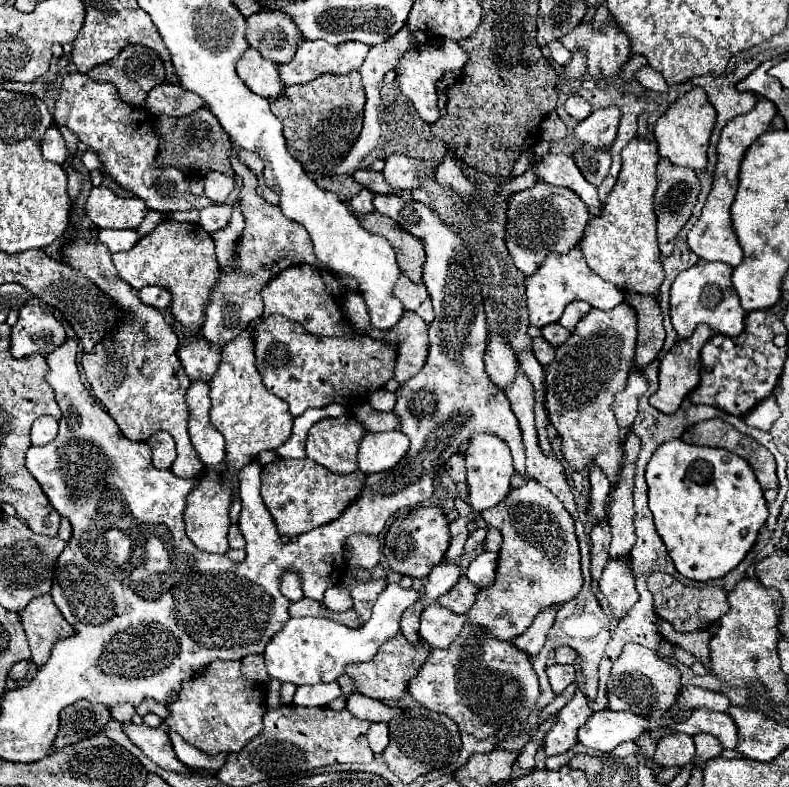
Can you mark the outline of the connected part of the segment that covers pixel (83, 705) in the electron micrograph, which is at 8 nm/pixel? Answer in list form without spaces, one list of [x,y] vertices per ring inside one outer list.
[[[78,700],[76,704],[64,708],[60,712],[60,730],[52,744],[52,748],[66,748],[84,738],[96,736],[108,722],[110,712],[102,704],[90,704],[86,700]]]

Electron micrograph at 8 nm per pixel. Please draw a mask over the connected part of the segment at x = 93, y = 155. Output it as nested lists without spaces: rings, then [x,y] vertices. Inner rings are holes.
[[[84,152],[82,154],[82,162],[84,162],[84,166],[92,172],[92,170],[100,170],[102,168],[102,160],[98,160],[98,152]]]

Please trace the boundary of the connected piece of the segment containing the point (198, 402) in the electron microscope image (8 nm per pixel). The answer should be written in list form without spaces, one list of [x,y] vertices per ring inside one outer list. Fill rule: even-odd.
[[[192,382],[186,392],[188,404],[188,434],[190,442],[204,466],[220,464],[224,458],[224,438],[210,424],[210,398],[206,382]]]

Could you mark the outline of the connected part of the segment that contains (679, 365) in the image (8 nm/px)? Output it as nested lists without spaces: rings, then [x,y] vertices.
[[[702,324],[694,330],[694,334],[686,340],[678,340],[674,348],[662,358],[660,362],[660,388],[654,396],[650,396],[650,404],[664,412],[664,414],[674,414],[680,408],[680,402],[686,398],[688,392],[692,392],[698,382],[700,382],[700,350],[702,346],[712,338],[712,328]]]

